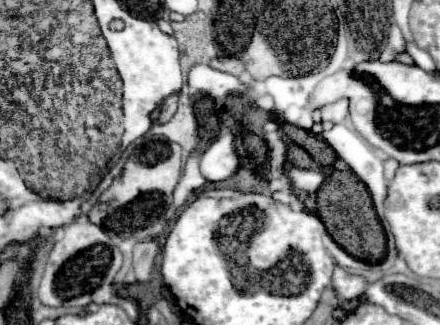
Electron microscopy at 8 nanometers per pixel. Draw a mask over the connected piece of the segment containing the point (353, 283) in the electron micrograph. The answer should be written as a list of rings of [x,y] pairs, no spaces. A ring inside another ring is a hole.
[[[337,266],[335,274],[333,274],[333,288],[337,290],[337,296],[347,302],[347,300],[359,298],[365,292],[367,280],[363,276],[353,276],[347,270]]]

